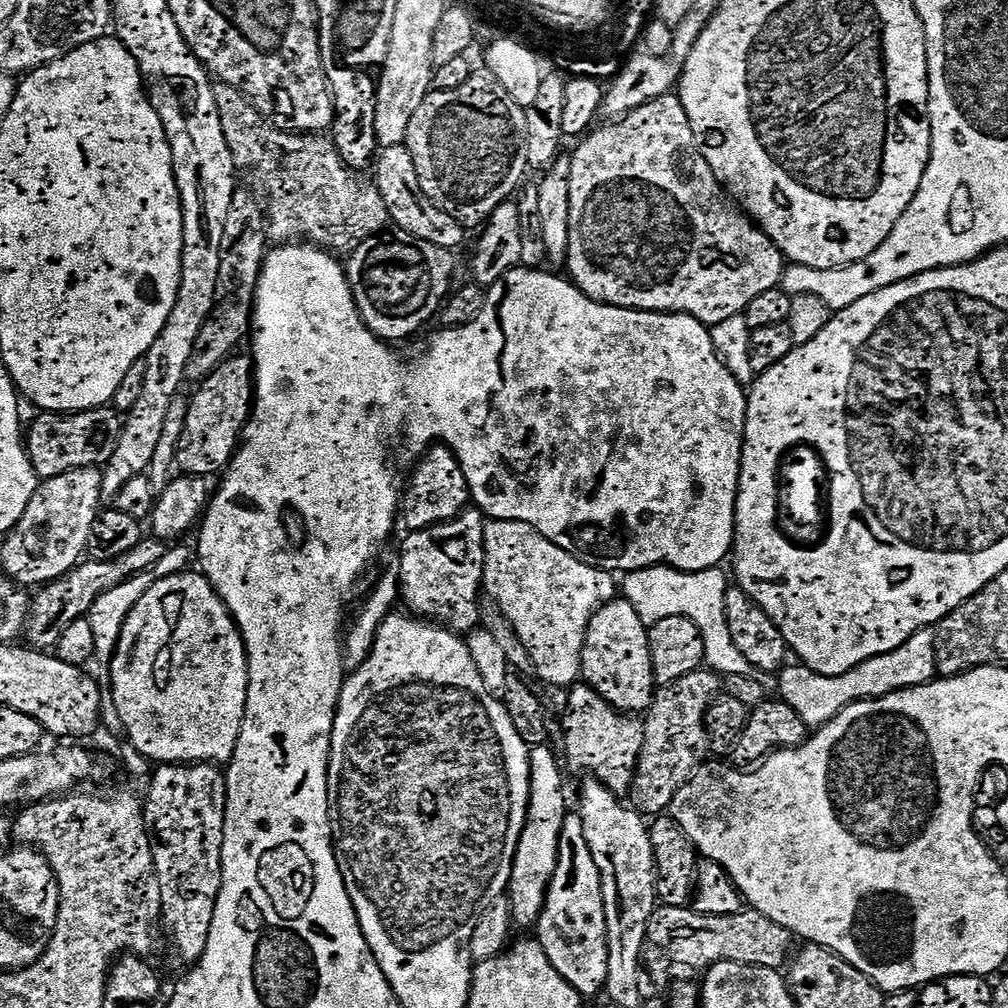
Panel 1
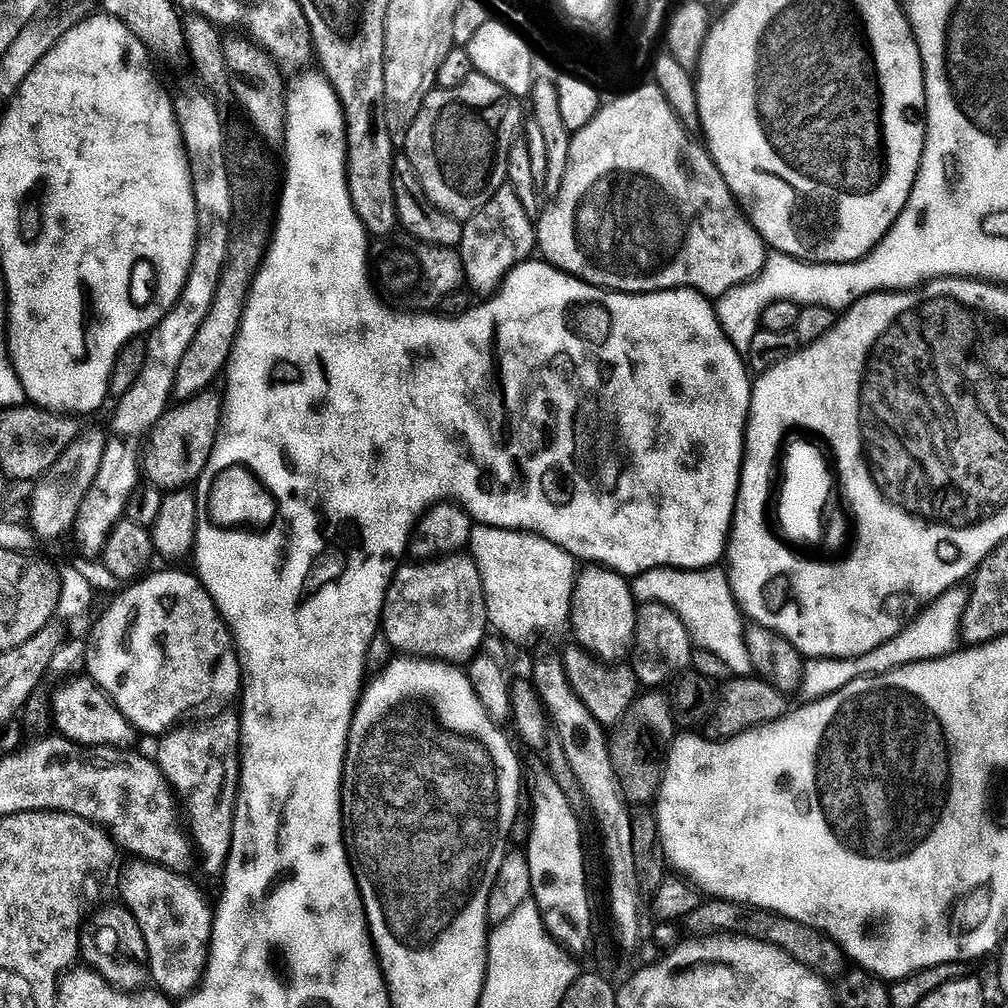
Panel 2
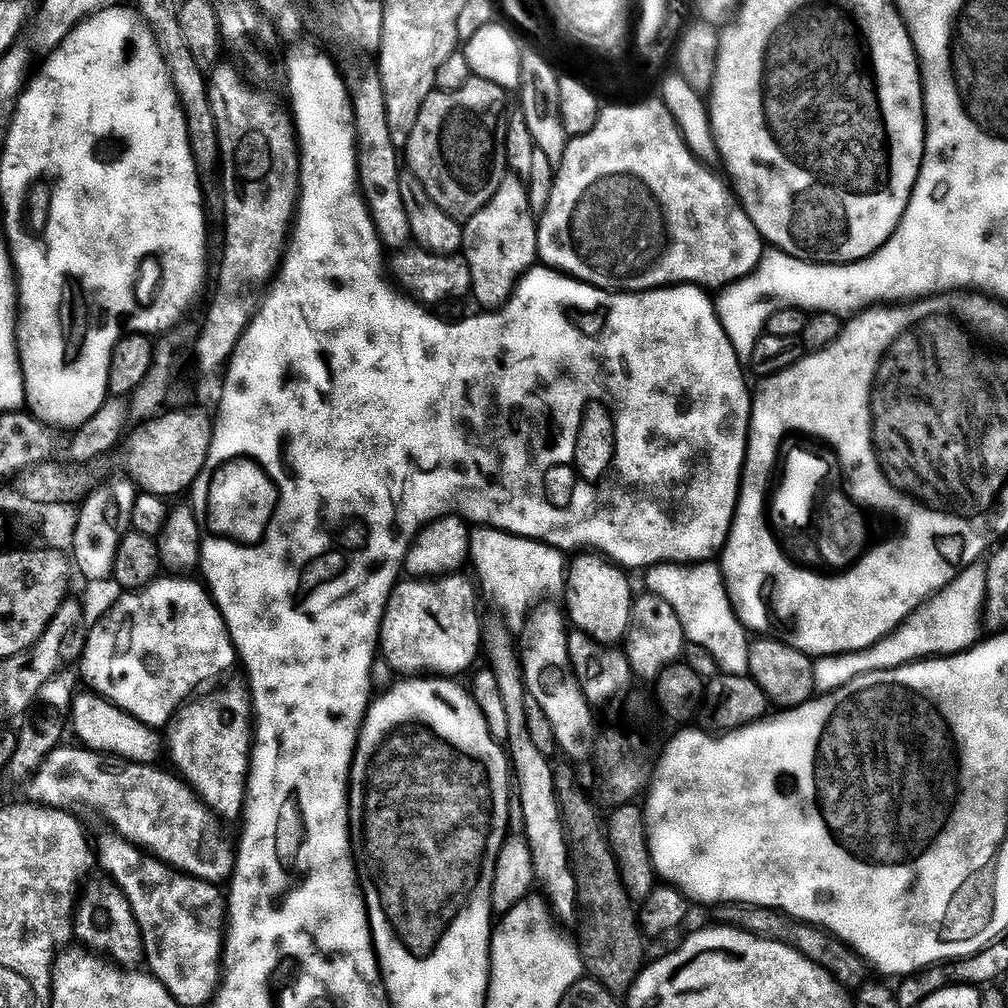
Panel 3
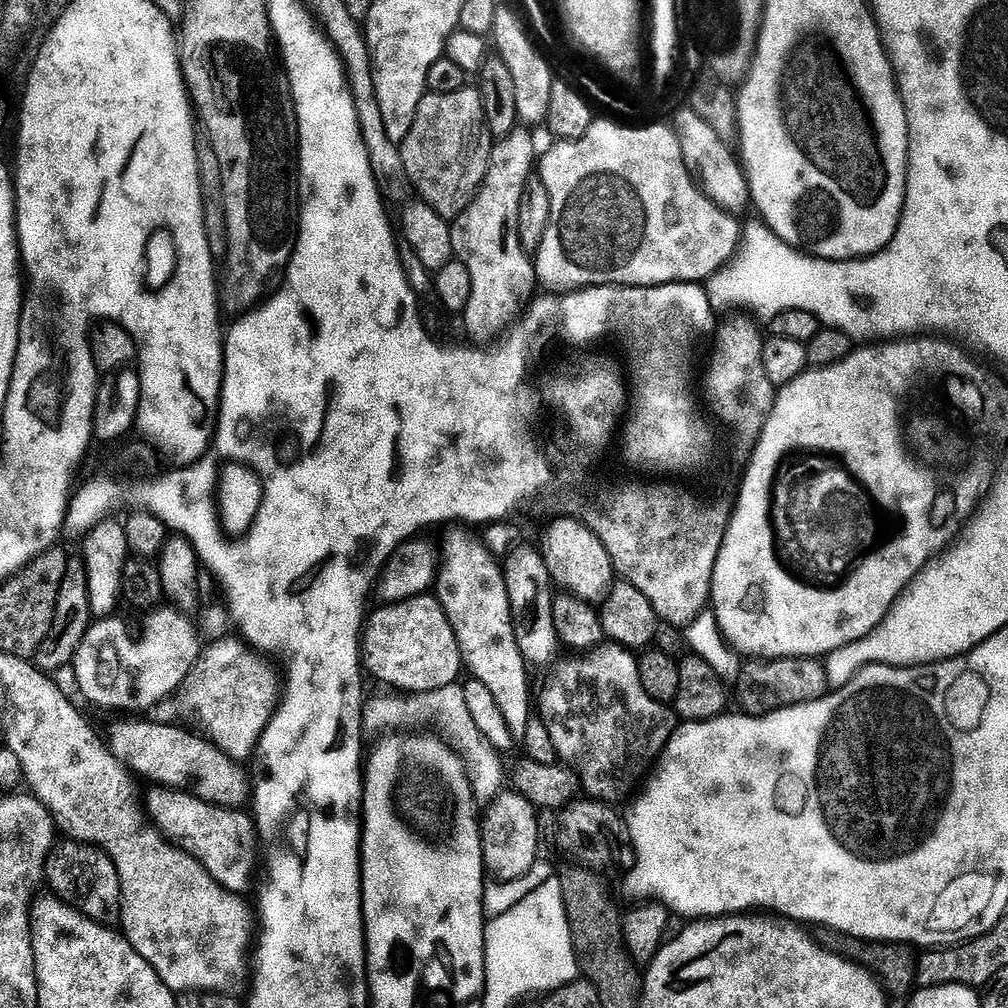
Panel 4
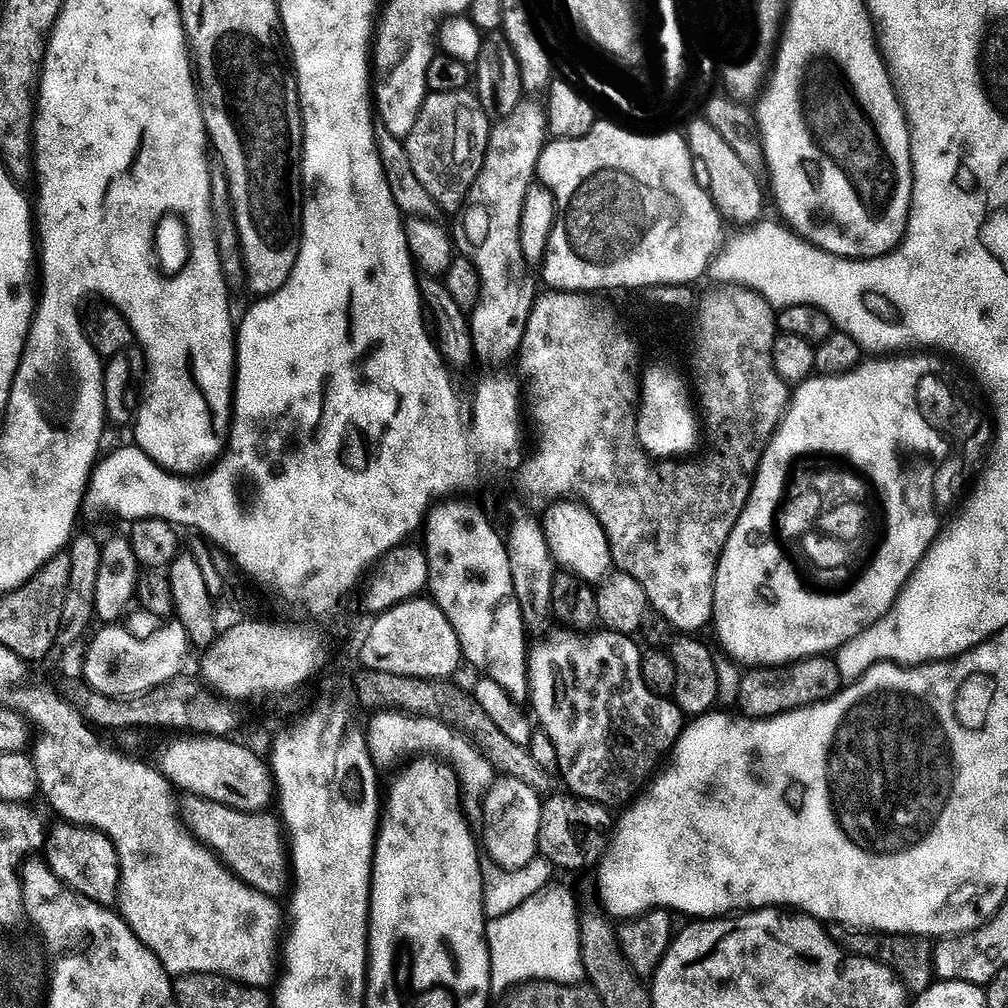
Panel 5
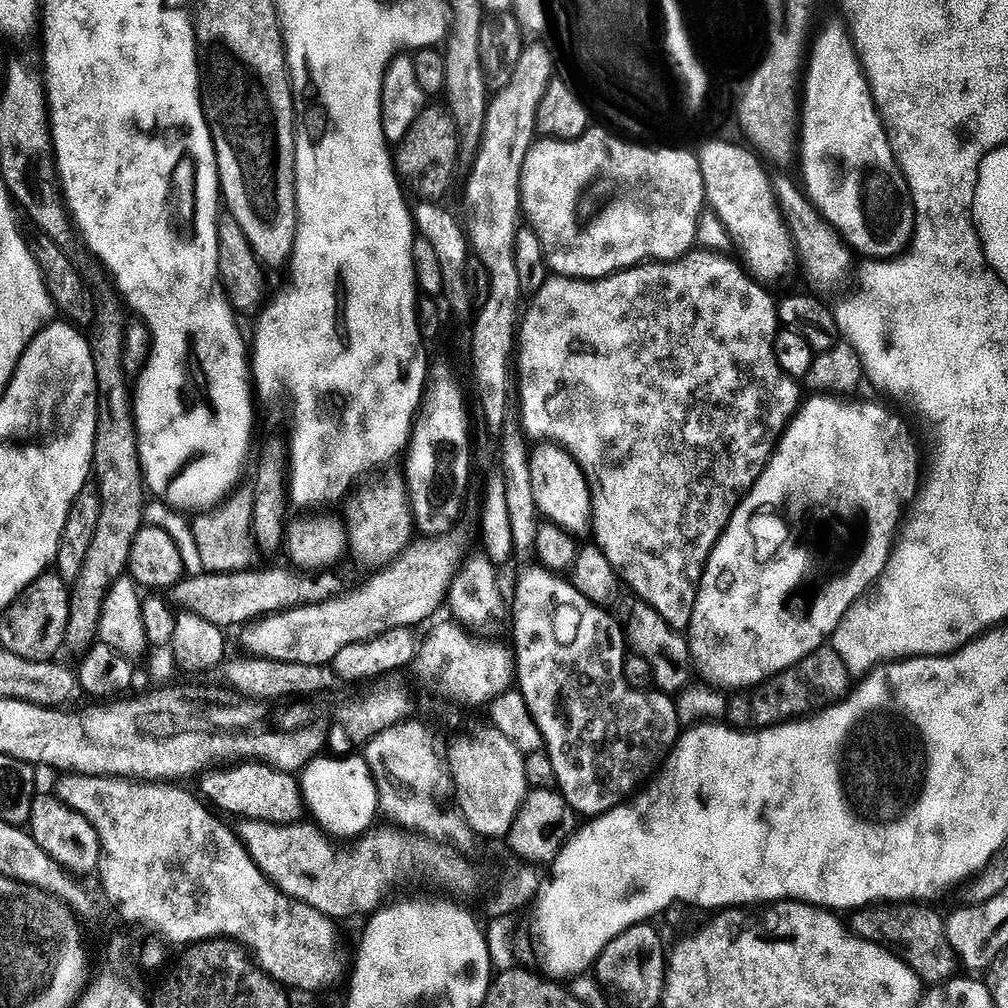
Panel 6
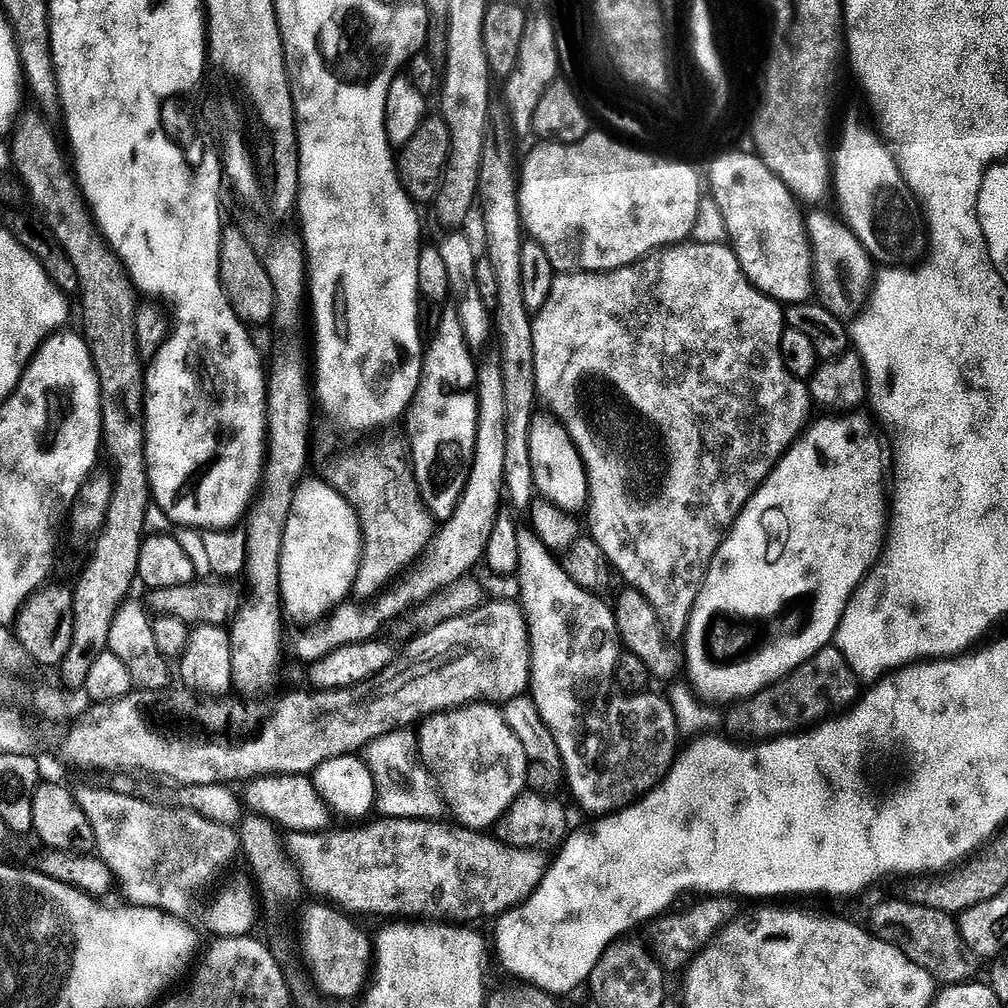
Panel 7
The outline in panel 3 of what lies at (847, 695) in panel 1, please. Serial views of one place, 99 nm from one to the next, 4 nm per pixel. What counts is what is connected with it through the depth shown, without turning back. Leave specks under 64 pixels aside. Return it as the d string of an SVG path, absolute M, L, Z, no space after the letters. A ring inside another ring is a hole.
M980 566L965 567L952 583L920 605L896 631L891 632L885 640L879 640L874 647L842 656L823 657L816 664L817 689L827 694L848 684L855 676L867 672L901 668L904 664L919 662L925 658L954 656L957 652L967 652L981 639L980 615L985 615L987 595L985 569Z

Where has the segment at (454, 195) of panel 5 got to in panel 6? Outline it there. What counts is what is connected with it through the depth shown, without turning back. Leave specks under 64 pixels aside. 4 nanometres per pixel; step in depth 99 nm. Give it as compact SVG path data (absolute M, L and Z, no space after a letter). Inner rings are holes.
M425 107L418 114L414 126L410 126L410 134L406 134L394 152L394 163L401 181L409 189L412 187L421 196L421 201L446 201L444 199L451 194L456 184L456 175L460 172L460 144L460 128L447 107Z

